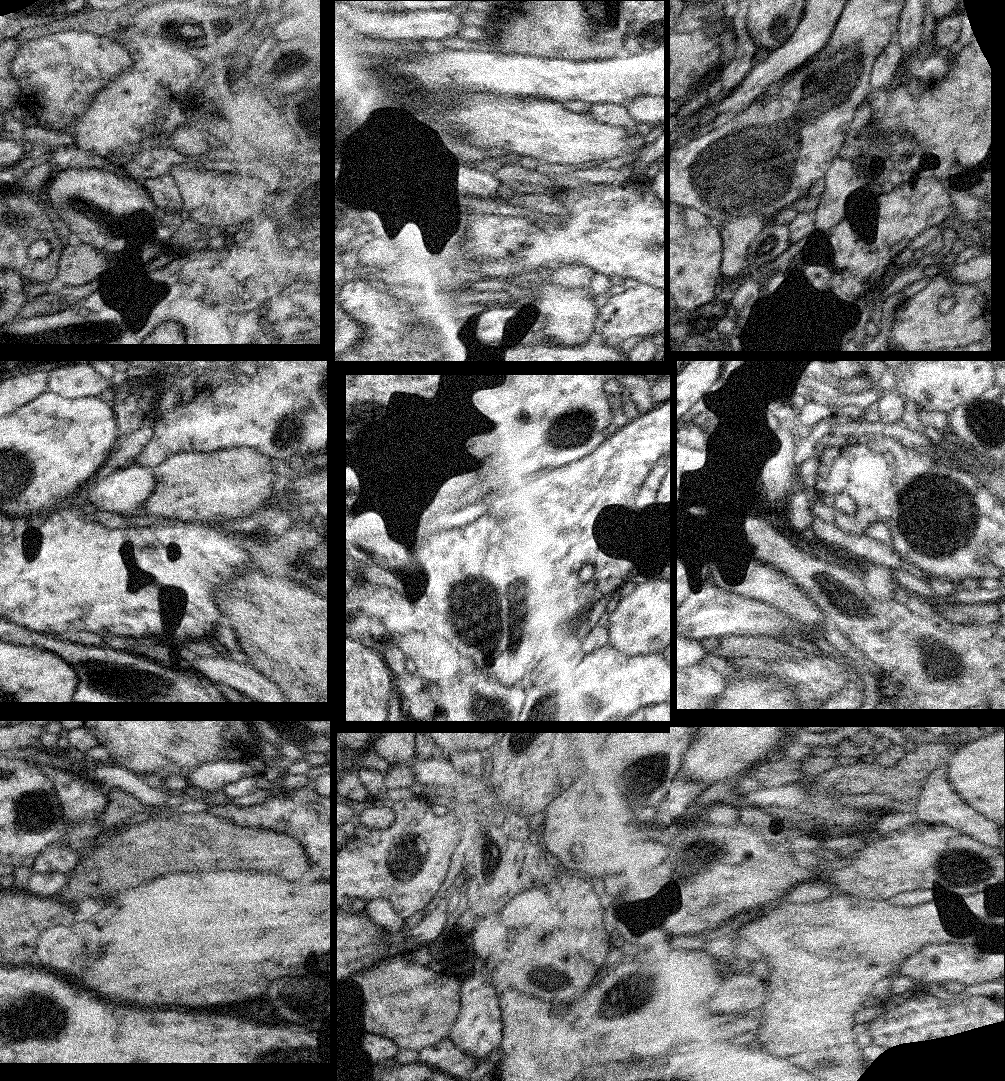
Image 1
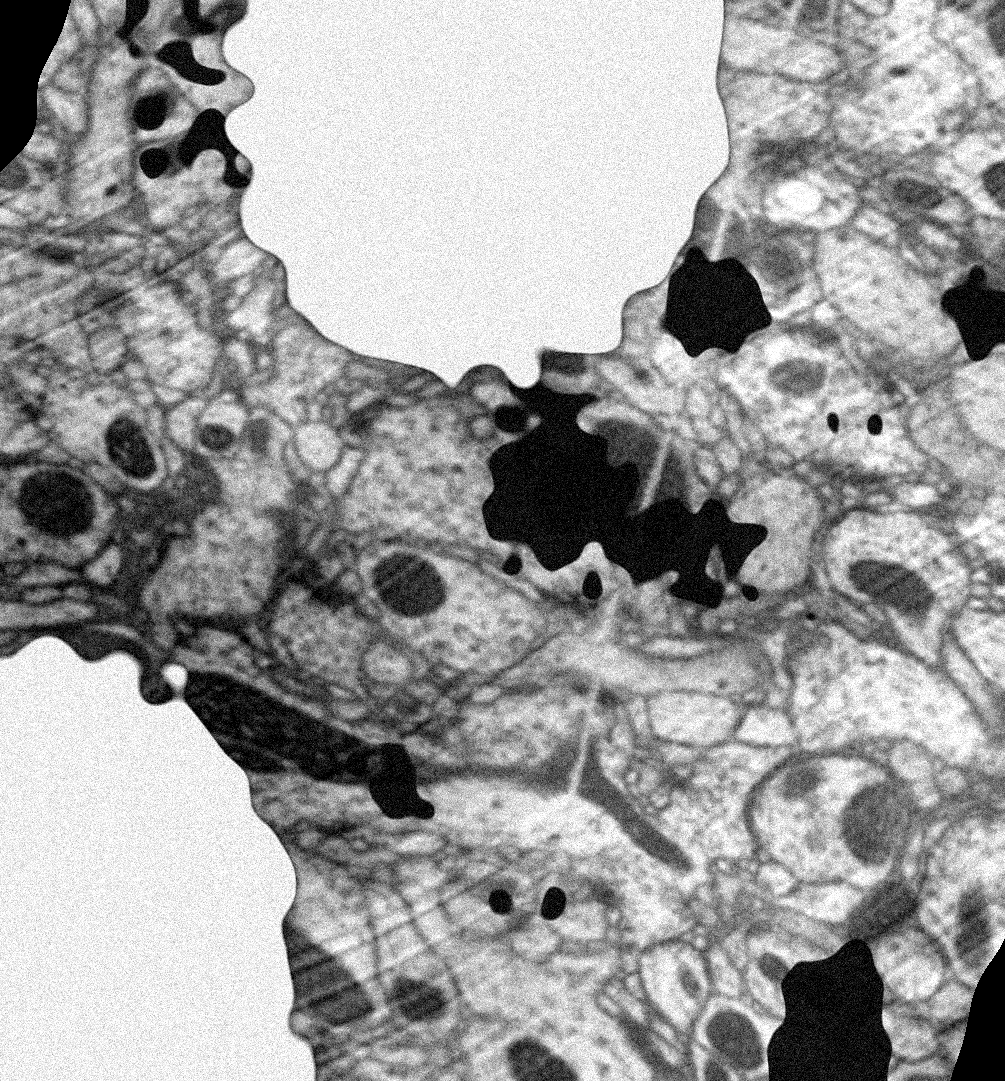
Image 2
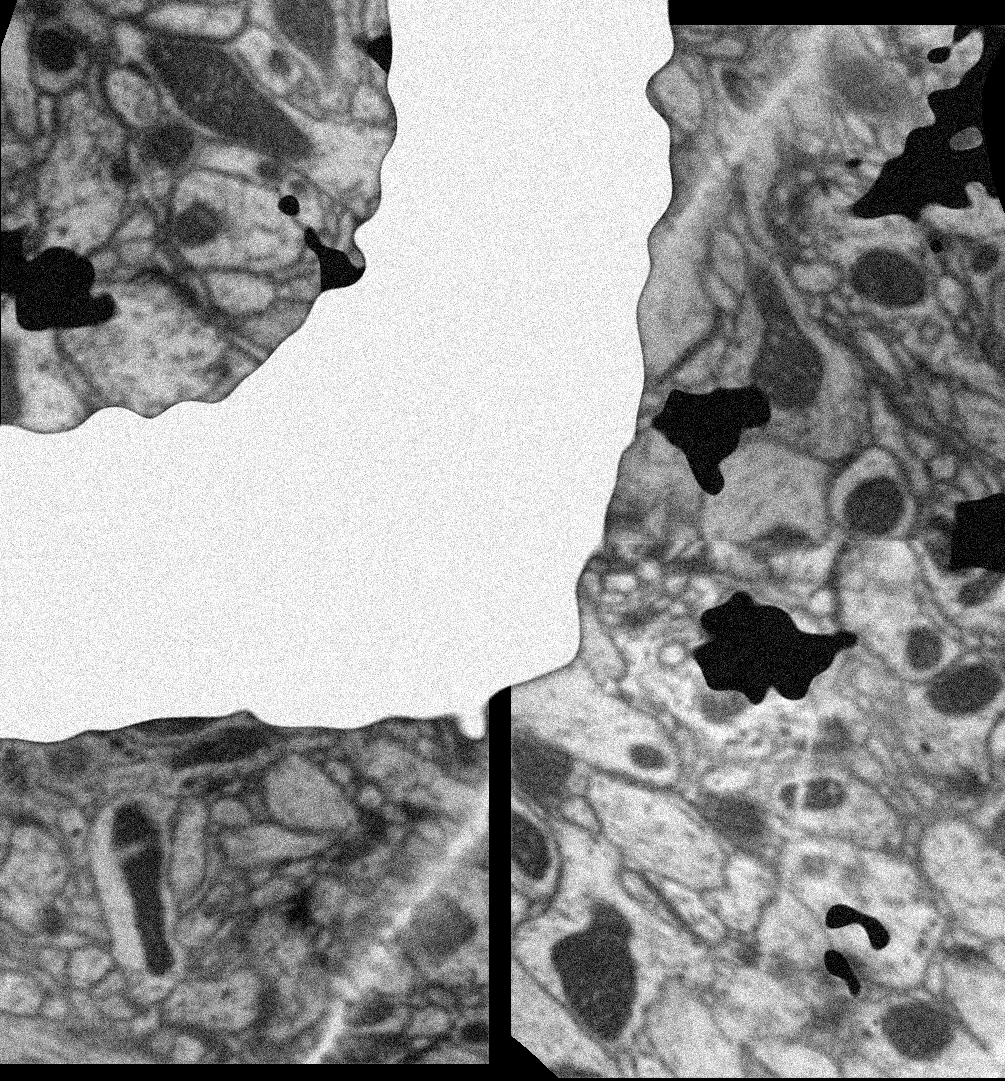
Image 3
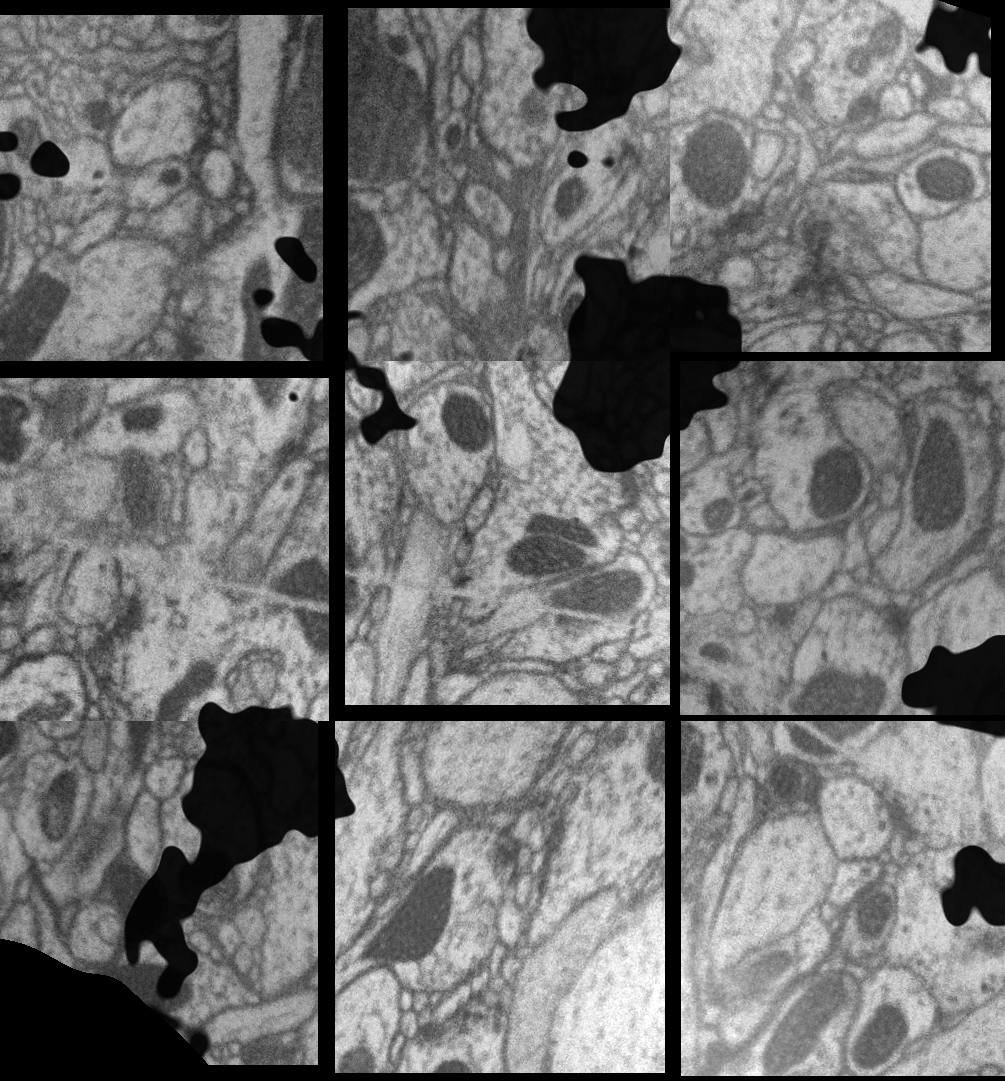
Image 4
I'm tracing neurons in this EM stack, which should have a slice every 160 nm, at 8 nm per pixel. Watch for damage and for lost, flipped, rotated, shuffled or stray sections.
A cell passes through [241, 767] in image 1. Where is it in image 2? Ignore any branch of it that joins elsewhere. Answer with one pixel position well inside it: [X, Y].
[917, 496]

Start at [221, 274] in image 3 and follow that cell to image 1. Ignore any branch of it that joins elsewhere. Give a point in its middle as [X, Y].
[123, 490]

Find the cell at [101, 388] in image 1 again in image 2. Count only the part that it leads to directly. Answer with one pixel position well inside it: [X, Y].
[772, 878]

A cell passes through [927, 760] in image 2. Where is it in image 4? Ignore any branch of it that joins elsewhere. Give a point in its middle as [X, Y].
[249, 923]

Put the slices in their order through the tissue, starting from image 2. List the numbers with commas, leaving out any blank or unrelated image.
2, 4, 1, 3

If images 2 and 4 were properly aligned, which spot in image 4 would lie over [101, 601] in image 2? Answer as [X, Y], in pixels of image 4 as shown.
[453, 141]

